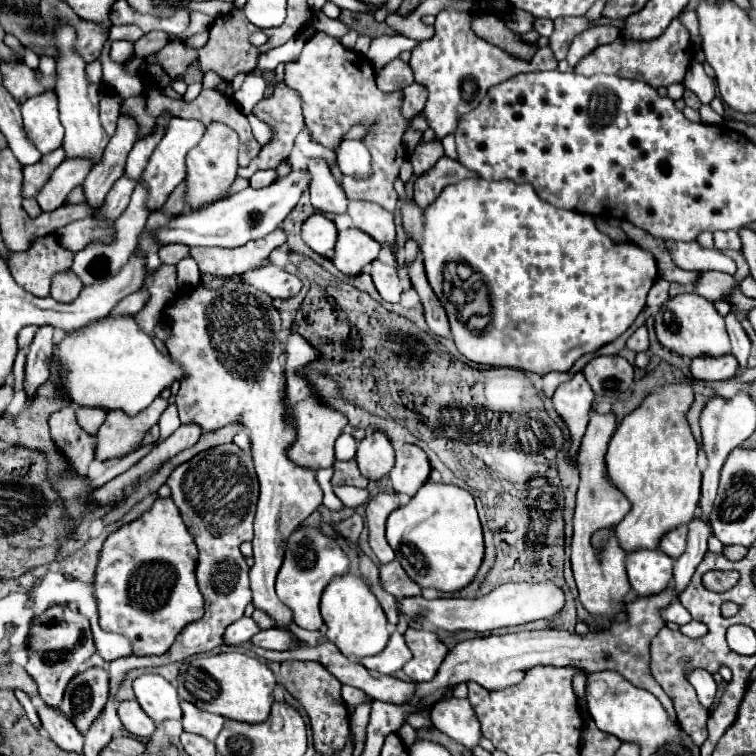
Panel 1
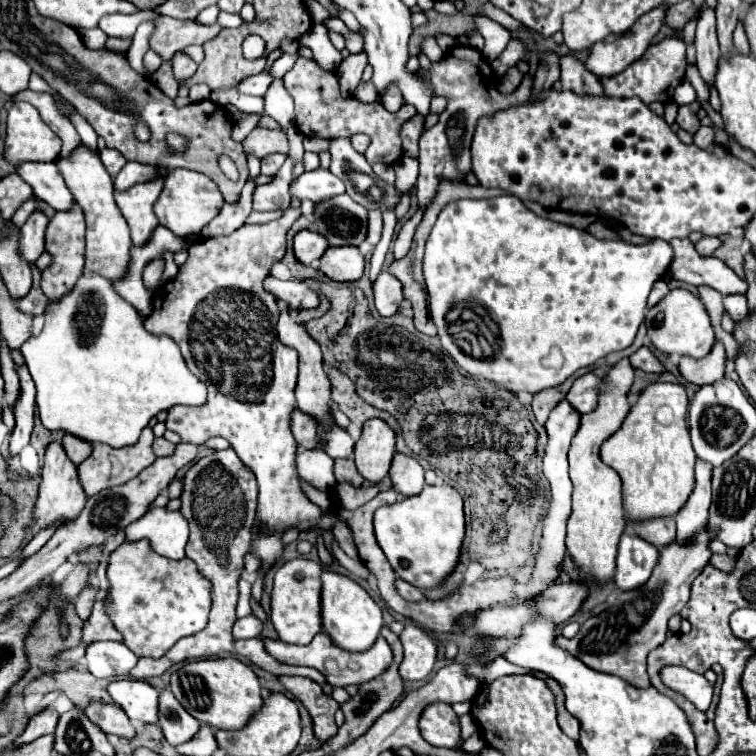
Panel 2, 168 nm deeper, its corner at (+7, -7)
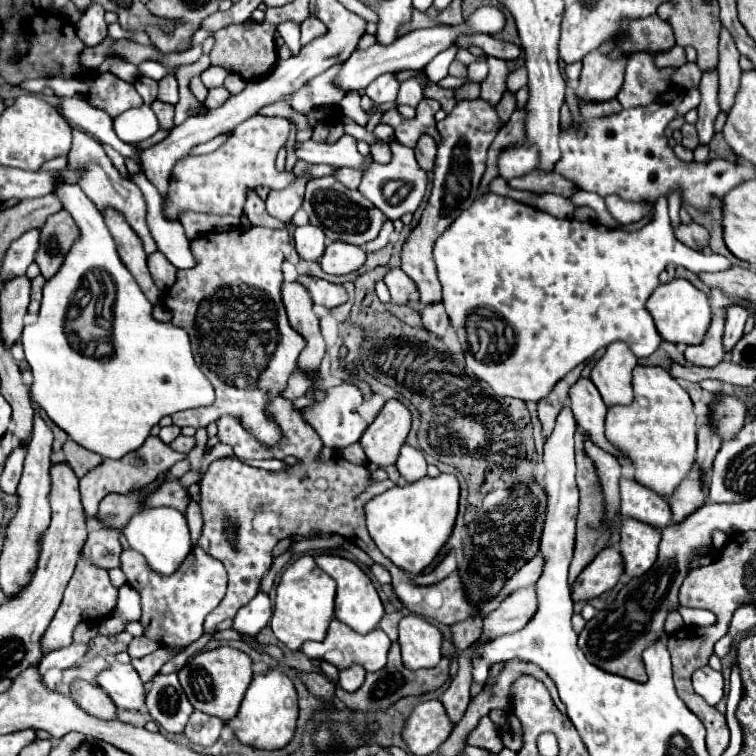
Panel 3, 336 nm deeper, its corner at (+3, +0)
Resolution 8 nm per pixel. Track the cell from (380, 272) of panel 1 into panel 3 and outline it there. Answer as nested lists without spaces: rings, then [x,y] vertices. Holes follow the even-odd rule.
[[[393,268],[385,274],[385,284],[391,292],[391,302],[393,304],[407,304],[409,300],[409,294],[417,290],[415,282],[401,270],[401,268]]]

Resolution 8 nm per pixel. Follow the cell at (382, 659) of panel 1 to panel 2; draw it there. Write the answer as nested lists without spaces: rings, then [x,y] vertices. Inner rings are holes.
[[[317,633],[315,639],[309,645],[287,645],[287,643],[281,643],[281,641],[271,641],[271,639],[263,639],[263,643],[265,643],[267,651],[275,659],[279,659],[281,663],[313,667],[313,669],[321,671],[325,675],[327,683],[333,685],[333,687],[347,687],[347,685],[359,685],[359,683],[371,681],[377,675],[381,675],[381,671],[385,671],[385,667],[393,659],[391,647],[389,647],[389,643],[383,637],[379,637],[373,643],[373,647],[369,647],[363,653],[351,653],[351,651],[345,651],[345,649],[337,647],[327,633]]]

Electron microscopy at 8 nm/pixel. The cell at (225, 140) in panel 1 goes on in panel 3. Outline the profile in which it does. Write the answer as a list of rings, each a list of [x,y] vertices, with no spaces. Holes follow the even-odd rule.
[[[251,116],[233,130],[233,136],[215,152],[205,156],[181,158],[169,178],[169,190],[165,196],[165,216],[177,220],[183,212],[207,212],[217,216],[242,216],[248,189],[258,186],[285,188],[293,184],[295,174],[277,172],[275,156],[287,144],[291,134],[291,122],[287,118]]]

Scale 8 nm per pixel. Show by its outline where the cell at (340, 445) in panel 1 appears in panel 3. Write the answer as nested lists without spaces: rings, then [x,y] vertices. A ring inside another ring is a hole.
[[[339,384],[339,386],[333,386],[333,388],[327,390],[327,398],[323,402],[317,402],[317,404],[311,404],[311,406],[303,408],[303,418],[321,436],[323,446],[329,446],[333,450],[343,450],[343,448],[355,444],[355,442],[359,442],[361,434],[367,428],[367,422],[357,412],[361,400],[363,400],[363,396],[361,396],[357,386],[353,386],[353,384]]]

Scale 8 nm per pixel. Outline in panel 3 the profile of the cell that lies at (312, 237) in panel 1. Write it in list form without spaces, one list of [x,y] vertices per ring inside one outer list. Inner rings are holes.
[[[297,226],[295,228],[295,246],[297,254],[303,260],[317,262],[325,252],[325,234],[317,226]]]

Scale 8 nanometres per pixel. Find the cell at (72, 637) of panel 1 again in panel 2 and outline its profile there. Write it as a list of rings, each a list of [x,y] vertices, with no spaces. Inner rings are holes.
[[[45,709],[43,713],[39,713],[39,715],[35,715],[35,717],[31,717],[31,721],[29,721],[27,729],[23,731],[23,735],[19,735],[19,737],[13,741],[13,745],[11,745],[9,749],[19,749],[19,747],[23,747],[23,745],[27,745],[27,743],[35,741],[35,739],[37,739],[37,737],[41,737],[41,735],[55,733],[57,719],[59,719],[59,717],[57,717],[57,713],[55,713],[55,711],[49,711],[49,709]]]

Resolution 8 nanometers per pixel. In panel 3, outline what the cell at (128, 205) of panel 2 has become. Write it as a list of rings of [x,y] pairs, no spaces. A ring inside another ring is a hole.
[[[73,128],[73,146],[67,154],[67,168],[71,172],[77,172],[79,174],[79,180],[77,184],[81,186],[81,190],[89,196],[91,202],[95,202],[95,206],[99,210],[111,206],[119,212],[125,214],[127,222],[131,224],[131,228],[137,232],[137,236],[141,238],[143,246],[145,246],[145,252],[147,254],[153,254],[157,250],[157,246],[153,244],[153,236],[145,224],[145,216],[147,216],[147,208],[145,208],[145,198],[141,196],[137,184],[133,184],[129,178],[121,176],[121,172],[113,166],[113,162],[107,158],[107,154],[103,152],[103,146],[89,134]]]

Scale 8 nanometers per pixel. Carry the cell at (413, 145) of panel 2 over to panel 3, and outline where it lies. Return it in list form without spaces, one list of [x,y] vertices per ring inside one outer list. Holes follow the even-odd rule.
[[[421,134],[421,138],[417,140],[417,146],[415,146],[415,158],[419,162],[419,166],[429,172],[433,168],[433,160],[435,160],[435,140],[429,136],[429,134]]]

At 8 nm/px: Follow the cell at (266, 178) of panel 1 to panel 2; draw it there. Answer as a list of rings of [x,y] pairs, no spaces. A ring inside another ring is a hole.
[[[287,157],[281,171],[275,175],[275,181],[269,185],[259,185],[253,195],[253,209],[255,211],[277,211],[277,209],[289,209],[291,205],[291,193],[289,183],[293,175],[295,161]]]

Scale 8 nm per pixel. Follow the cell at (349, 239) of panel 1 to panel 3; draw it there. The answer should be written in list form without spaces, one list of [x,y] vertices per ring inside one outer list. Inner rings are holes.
[[[331,242],[325,248],[323,258],[319,260],[321,268],[327,274],[349,274],[359,270],[365,264],[365,250],[361,246],[345,244],[345,242]]]

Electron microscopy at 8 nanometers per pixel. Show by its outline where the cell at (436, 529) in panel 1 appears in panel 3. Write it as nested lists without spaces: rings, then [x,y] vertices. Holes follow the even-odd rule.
[[[439,474],[437,478],[425,476],[401,488],[395,486],[371,498],[365,506],[365,518],[373,542],[395,566],[411,574],[421,574],[433,564],[455,528],[459,490],[459,480],[453,474]]]

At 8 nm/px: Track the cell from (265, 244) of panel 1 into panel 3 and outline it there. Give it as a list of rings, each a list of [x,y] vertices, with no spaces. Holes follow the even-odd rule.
[[[237,226],[229,232],[209,232],[191,240],[197,264],[189,270],[177,270],[173,288],[163,294],[163,304],[173,314],[171,324],[189,332],[197,366],[213,384],[217,398],[211,406],[175,412],[171,416],[175,426],[205,428],[211,420],[233,416],[267,448],[283,440],[283,430],[265,412],[265,404],[281,396],[305,348],[305,340],[289,326],[281,300],[281,262],[287,242],[287,226],[281,230]],[[221,364],[231,372],[227,374]],[[269,388],[281,390],[271,392]]]

